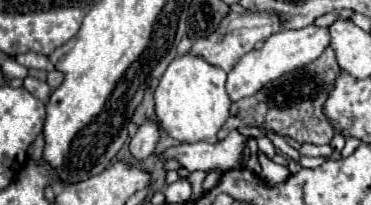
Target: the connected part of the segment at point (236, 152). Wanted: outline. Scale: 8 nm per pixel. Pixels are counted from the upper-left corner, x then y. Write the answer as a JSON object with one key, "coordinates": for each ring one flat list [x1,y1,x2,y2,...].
{"coordinates":[[231,130,229,136,221,142,179,144,179,146,167,148,163,156,167,160,177,160,189,172,213,170,213,168,221,168,223,172,227,172,231,168,241,166,241,150,245,144,247,144,247,138,241,136,237,130]]}

